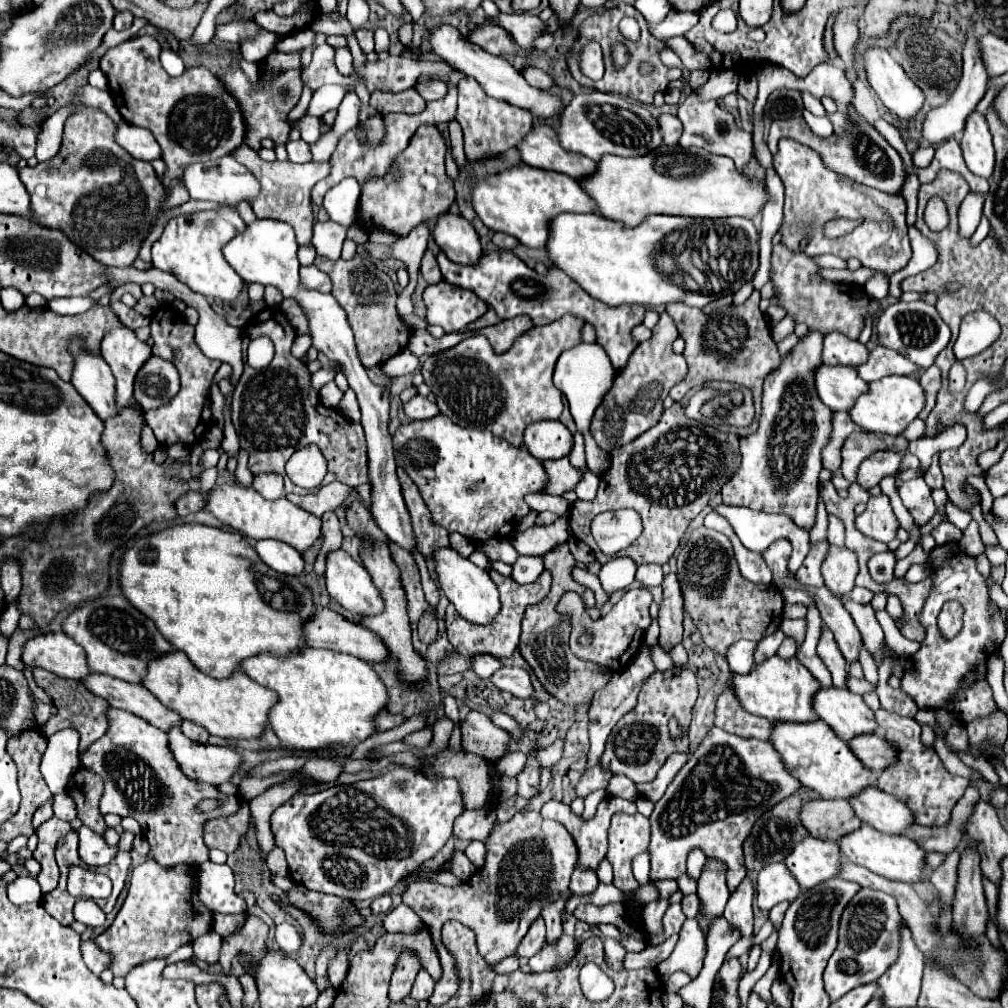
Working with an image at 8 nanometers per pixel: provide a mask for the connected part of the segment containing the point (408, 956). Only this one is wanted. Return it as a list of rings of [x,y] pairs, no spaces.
[[[402,951],[394,973],[392,973],[392,981],[390,981],[390,999],[392,1001],[400,1001],[406,995],[410,995],[410,987],[414,983],[414,977],[420,969],[420,959],[414,951]]]

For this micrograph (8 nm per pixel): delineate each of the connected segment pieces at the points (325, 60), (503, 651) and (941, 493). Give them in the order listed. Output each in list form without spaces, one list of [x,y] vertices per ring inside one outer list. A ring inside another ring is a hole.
[[[328,43],[316,45],[314,47],[314,55],[310,65],[302,71],[302,81],[310,81],[312,91],[316,91],[318,87],[326,85],[326,83],[342,83],[342,85],[354,85],[356,81],[356,73],[352,73],[352,77],[342,77],[336,71],[334,65],[334,47],[330,47]]]
[[[490,569],[488,573],[490,573],[492,581],[498,585],[498,591],[500,591],[500,603],[502,603],[502,607],[498,611],[498,617],[492,623],[488,623],[488,625],[476,625],[476,623],[466,621],[464,617],[460,617],[454,611],[452,603],[450,603],[448,609],[446,609],[448,641],[464,657],[470,657],[474,653],[490,653],[490,655],[494,655],[498,659],[506,659],[506,657],[512,657],[514,651],[518,649],[518,643],[520,643],[520,621],[524,617],[526,607],[528,605],[534,605],[534,603],[540,603],[550,593],[552,573],[550,571],[544,571],[536,581],[532,581],[528,585],[520,585],[512,577],[504,577],[498,571],[494,571],[494,569]]]
[[[932,489],[932,499],[934,499],[934,503],[936,503],[936,513],[934,513],[934,517],[932,517],[926,525],[920,527],[920,537],[918,537],[918,543],[916,543],[916,545],[920,545],[920,543],[922,543],[922,537],[924,537],[924,535],[930,535],[932,529],[938,527],[938,525],[946,519],[946,503],[948,503],[946,491],[944,491],[944,489]]]

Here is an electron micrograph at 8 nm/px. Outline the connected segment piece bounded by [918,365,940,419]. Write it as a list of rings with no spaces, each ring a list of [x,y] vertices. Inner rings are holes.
[[[932,365],[930,369],[926,369],[922,375],[920,375],[920,385],[922,385],[922,389],[926,391],[926,407],[920,411],[920,419],[926,419],[928,417],[928,413],[932,411],[932,407],[934,407],[934,403],[936,403],[936,393],[938,393],[938,389],[940,389],[940,369],[936,367],[936,365]]]

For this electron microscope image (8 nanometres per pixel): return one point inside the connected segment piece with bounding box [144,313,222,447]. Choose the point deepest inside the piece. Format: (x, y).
(185, 419)

